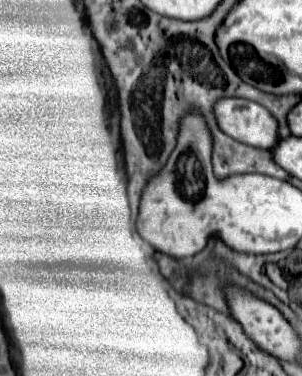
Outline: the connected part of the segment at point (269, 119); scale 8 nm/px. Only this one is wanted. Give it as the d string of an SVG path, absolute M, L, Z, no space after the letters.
M219 99L215 115L219 127L245 145L271 151L279 143L277 119L259 103L247 99Z

